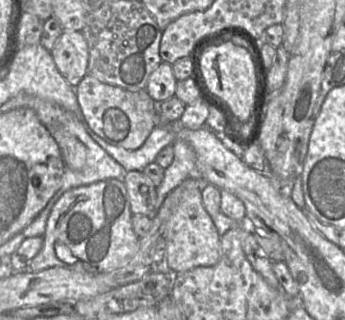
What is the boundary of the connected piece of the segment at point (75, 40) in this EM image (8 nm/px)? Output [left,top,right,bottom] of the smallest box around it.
[50,30,89,86]

